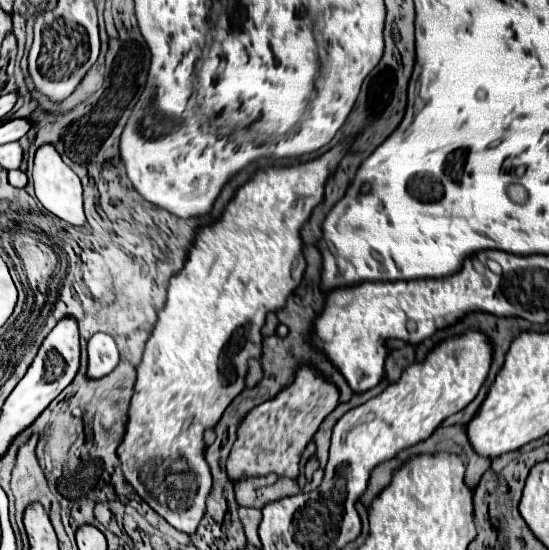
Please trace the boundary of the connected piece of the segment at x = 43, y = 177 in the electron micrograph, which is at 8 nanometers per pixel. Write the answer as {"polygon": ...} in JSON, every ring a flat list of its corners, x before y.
{"polygon":[[45,143,41,147,37,147,35,157,33,157,33,187,35,187,35,197,41,201,41,205,51,211,53,215,57,215,59,219,75,225,75,227,83,227,87,225,85,213,83,213,83,189,81,189,81,181,79,177,71,171,71,167,67,167,61,159,61,155,55,151,55,147,51,143]]}

